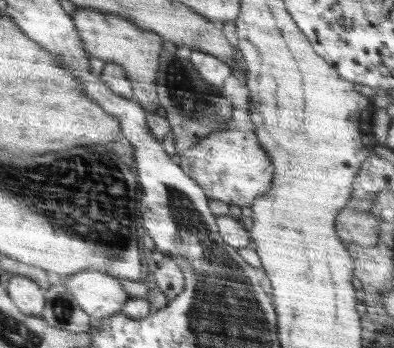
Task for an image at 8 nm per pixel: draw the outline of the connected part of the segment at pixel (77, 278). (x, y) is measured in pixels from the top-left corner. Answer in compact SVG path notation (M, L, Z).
M93 270L71 274L67 280L55 273L52 274L52 280L54 285L65 283L67 291L73 294L79 307L91 315L93 320L114 315L131 298L117 278Z

